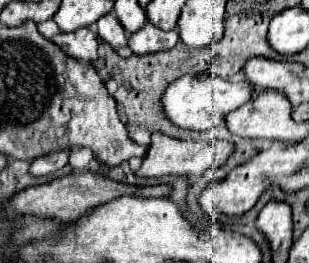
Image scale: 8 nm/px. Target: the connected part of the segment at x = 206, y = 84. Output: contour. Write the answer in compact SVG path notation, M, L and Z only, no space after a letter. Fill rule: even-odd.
M200 74L200 76L182 76L182 78L174 80L164 90L160 104L162 104L164 116L172 124L176 124L180 128L196 130L196 132L206 132L206 130L218 126L228 112L242 106L242 102L246 102L246 98L250 98L250 86L246 86L246 82L242 82L242 80L228 82L218 76Z

